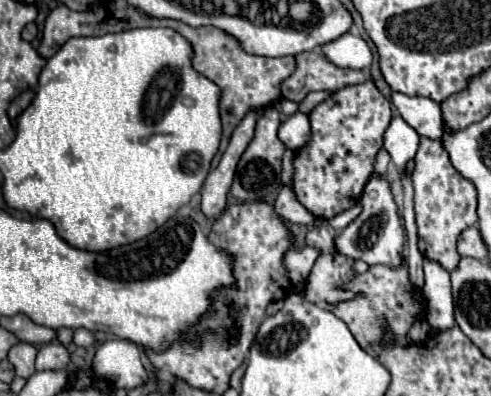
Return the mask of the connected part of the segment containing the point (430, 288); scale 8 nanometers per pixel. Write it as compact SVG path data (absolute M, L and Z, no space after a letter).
M424 259L424 287L422 299L426 305L426 319L436 329L450 329L454 321L454 301L450 289L450 275L438 263Z

